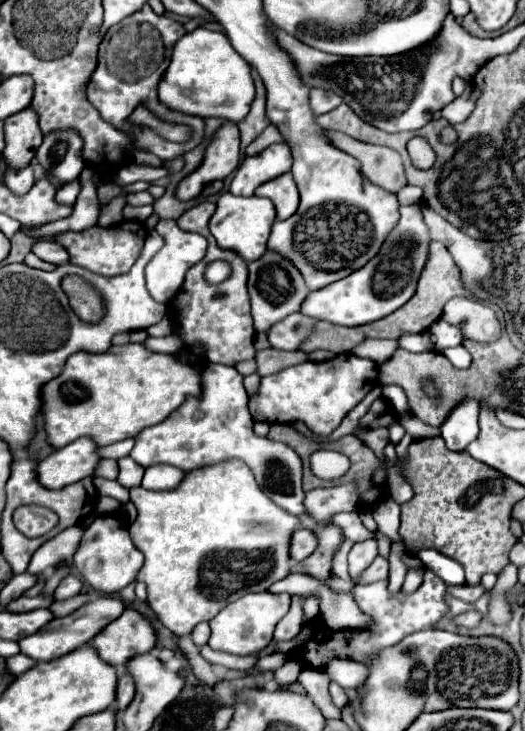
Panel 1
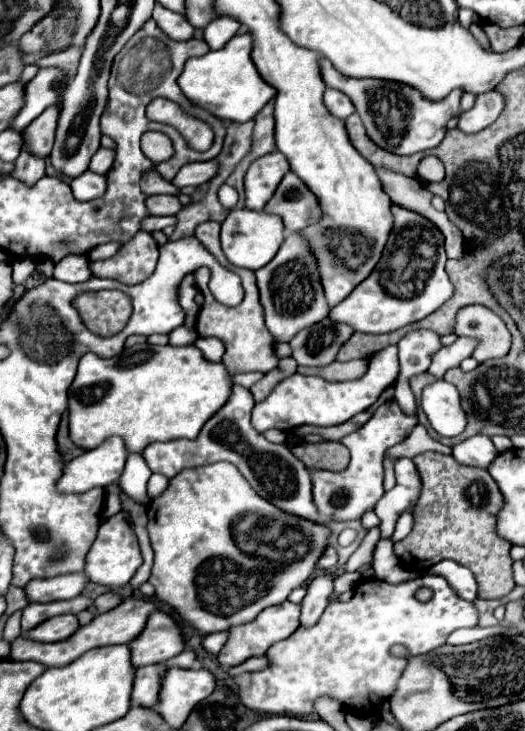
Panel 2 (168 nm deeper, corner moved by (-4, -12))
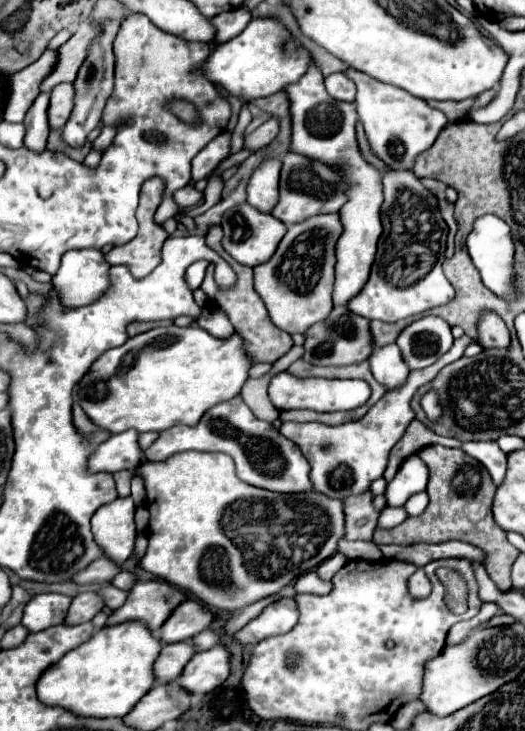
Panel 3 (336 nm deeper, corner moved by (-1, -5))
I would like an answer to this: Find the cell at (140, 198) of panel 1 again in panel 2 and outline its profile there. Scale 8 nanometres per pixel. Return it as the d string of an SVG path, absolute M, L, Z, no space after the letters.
M159 194L159 196L149 196L147 200L147 208L153 216L173 216L177 214L183 206L179 202L177 196L167 196L167 194Z

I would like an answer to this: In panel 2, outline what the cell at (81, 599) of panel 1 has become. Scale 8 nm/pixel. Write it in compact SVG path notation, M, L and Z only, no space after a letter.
M107 592L95 600L95 608L99 612L107 612L107 610L113 610L117 604L121 604L121 600L123 600L123 596L119 596L117 592Z

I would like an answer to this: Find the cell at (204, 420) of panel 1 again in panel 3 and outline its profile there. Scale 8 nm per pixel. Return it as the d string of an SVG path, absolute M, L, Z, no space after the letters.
M236 395L232 401L224 401L206 411L198 427L172 427L160 433L160 437L144 451L148 461L166 461L168 457L182 451L222 451L228 453L236 463L236 475L254 485L276 493L308 493L312 491L308 473L310 465L302 457L300 449L278 429L266 421L258 421L250 407L242 401L242 395Z

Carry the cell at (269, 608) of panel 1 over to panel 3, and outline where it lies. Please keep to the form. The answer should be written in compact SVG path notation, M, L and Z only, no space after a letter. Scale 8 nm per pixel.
M282 597L270 603L256 619L234 635L234 641L242 647L256 645L258 641L274 635L288 633L298 621L298 603L294 597Z

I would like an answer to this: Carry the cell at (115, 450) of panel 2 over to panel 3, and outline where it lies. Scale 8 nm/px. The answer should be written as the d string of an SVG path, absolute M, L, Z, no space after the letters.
M132 429L112 435L108 441L100 443L92 455L88 457L86 469L90 473L98 471L120 471L120 469L132 469L140 463L140 447L138 447L138 433Z

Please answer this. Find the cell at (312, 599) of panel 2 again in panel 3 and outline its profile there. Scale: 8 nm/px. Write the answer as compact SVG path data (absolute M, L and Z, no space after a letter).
M336 553L336 555L328 557L322 565L318 565L316 573L318 573L318 577L320 577L322 581L330 581L330 579L334 577L334 573L338 573L346 561L348 561L348 559L346 559L342 553Z

